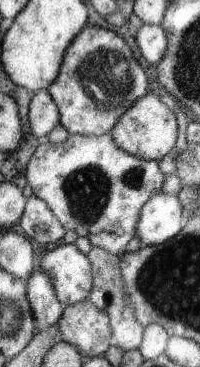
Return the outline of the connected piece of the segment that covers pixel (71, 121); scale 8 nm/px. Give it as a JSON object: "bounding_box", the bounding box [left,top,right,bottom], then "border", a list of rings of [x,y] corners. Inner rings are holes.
{"bounding_box":[48,26,149,136],"border":[[[89,26],[67,48],[58,78],[48,87],[60,111],[60,122],[69,133],[84,136],[111,134],[122,115],[149,93],[149,77],[129,43],[113,29]]]}

